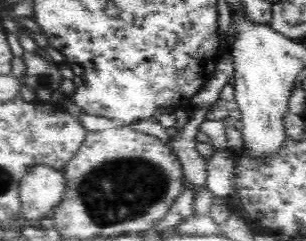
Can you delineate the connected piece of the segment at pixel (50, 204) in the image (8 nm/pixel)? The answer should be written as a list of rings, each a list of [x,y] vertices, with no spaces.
[[[33,167],[19,182],[20,224],[29,225],[39,217],[49,216],[51,209],[63,202],[65,193],[63,170]]]

